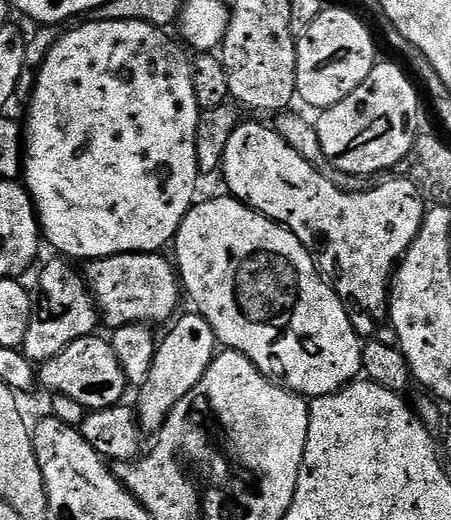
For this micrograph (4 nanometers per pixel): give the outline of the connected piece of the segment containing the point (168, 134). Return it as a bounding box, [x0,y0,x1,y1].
[22,19,201,261]

